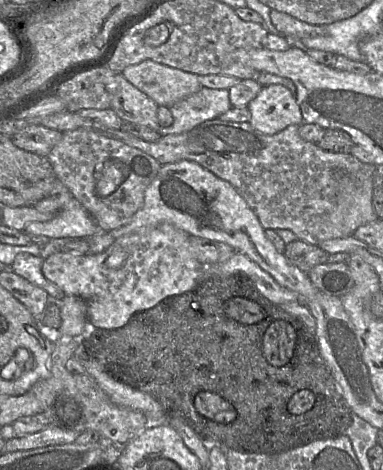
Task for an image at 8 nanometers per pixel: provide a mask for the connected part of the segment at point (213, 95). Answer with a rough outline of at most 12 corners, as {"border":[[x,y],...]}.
{"border":[[202,87],[170,106],[163,137],[217,119],[231,106],[227,89]]}

